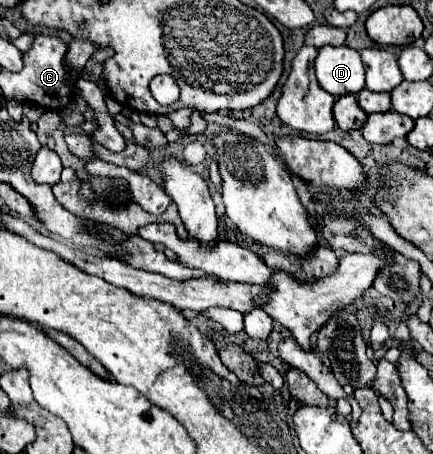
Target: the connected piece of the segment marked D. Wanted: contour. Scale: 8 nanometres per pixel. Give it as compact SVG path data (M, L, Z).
M323 46L315 60L315 74L323 90L339 98L365 88L365 68L357 50L349 46Z

